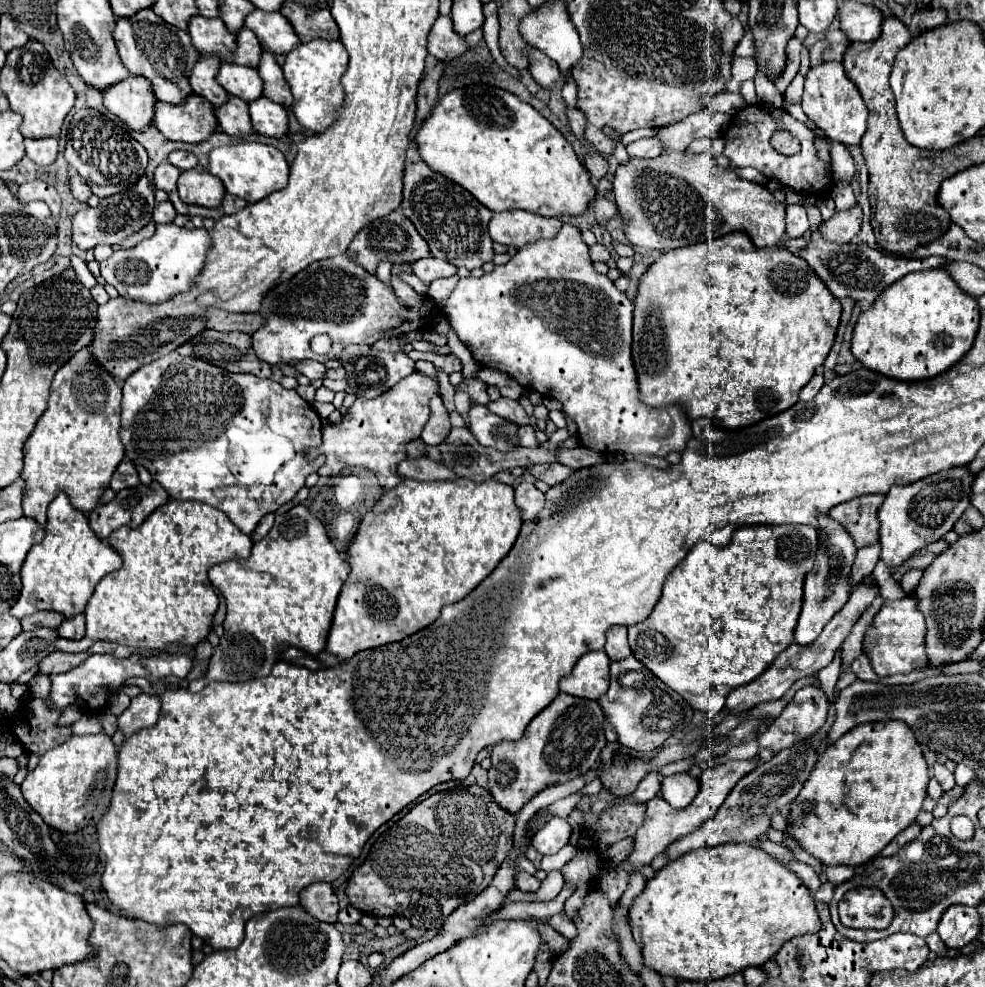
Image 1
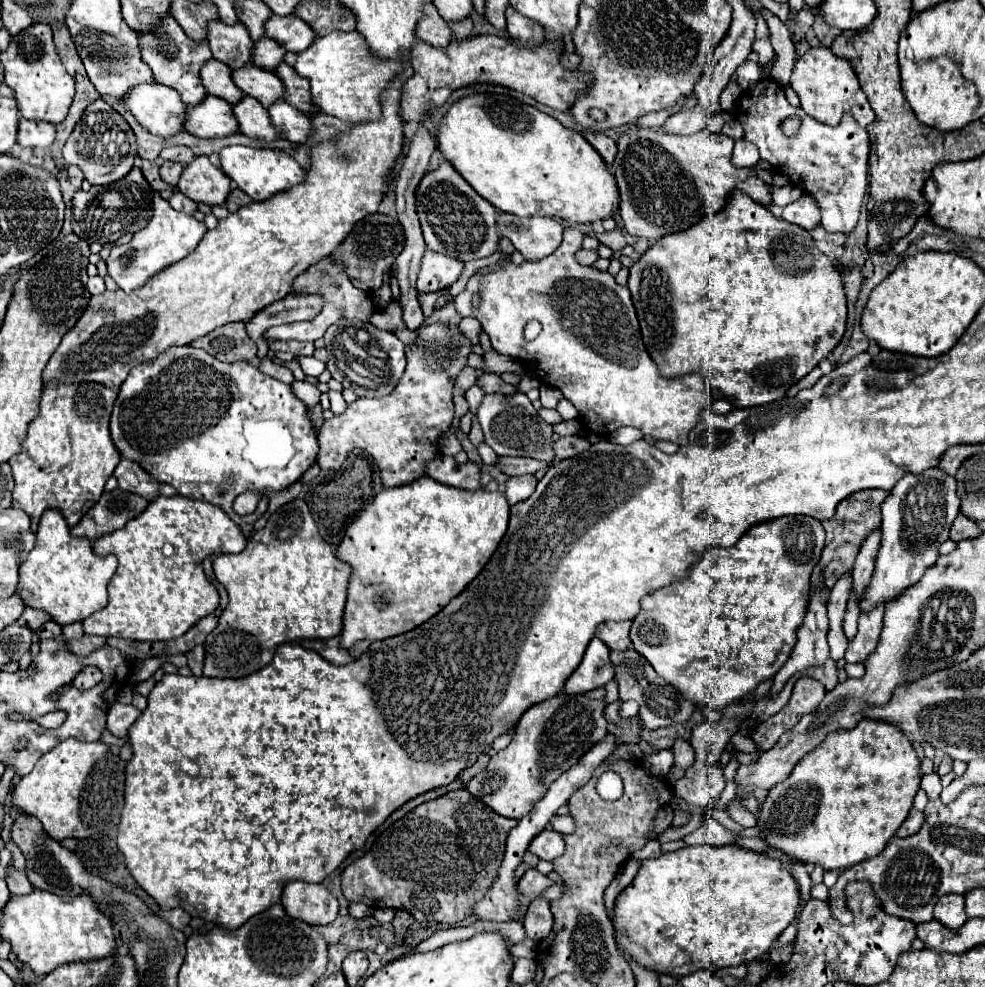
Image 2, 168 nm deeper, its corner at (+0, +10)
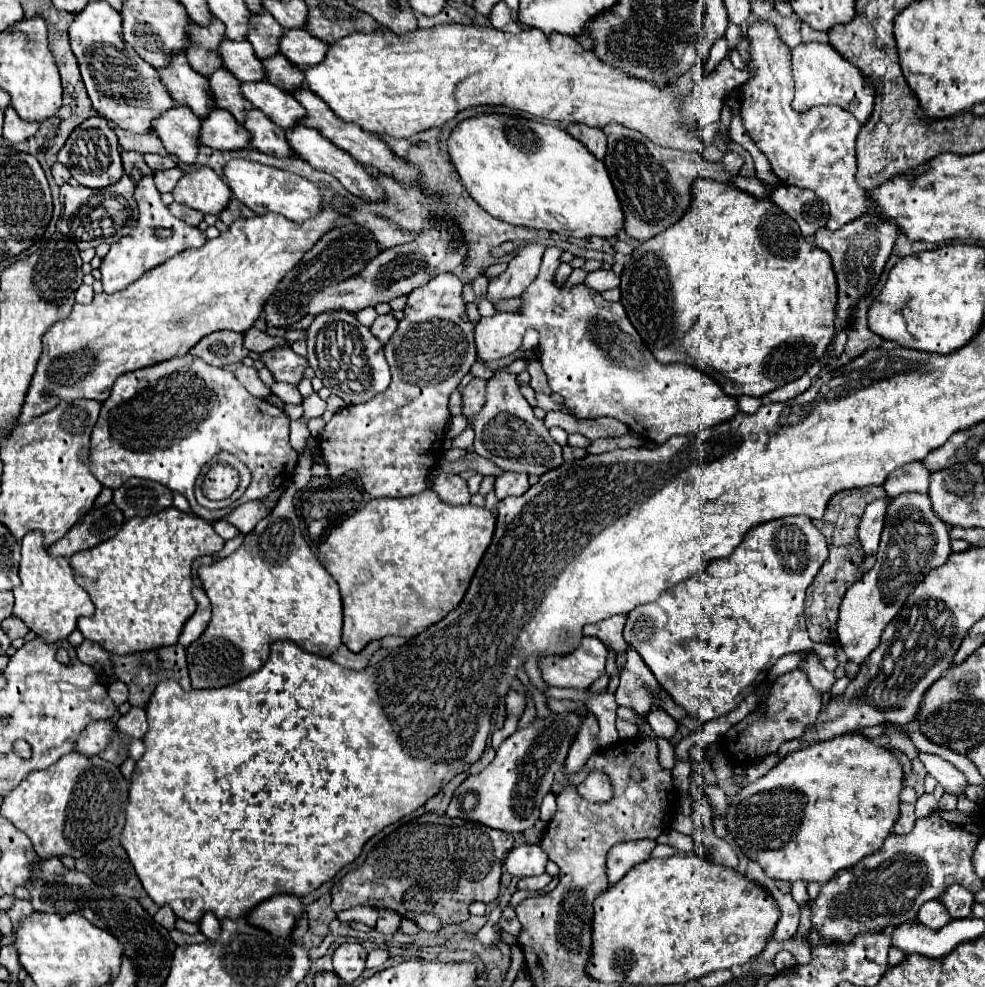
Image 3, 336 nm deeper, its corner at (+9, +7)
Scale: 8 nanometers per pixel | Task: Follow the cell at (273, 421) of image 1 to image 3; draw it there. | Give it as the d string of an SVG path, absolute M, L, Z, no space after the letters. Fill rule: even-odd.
M185 354L169 362L161 362L157 366L127 372L115 380L111 396L103 402L99 420L91 432L89 466L91 474L111 490L121 488L121 484L125 484L129 478L155 480L167 486L169 490L183 494L189 500L193 514L215 522L229 514L235 506L245 504L249 500L261 500L269 492L285 486L291 480L293 470L297 466L297 452L289 444L289 418L281 408L249 394L233 372L209 366L203 360ZM219 450L235 454L251 470L253 480L247 492L229 508L207 510L197 504L193 496L193 486L197 476L201 474L203 464L207 464Z

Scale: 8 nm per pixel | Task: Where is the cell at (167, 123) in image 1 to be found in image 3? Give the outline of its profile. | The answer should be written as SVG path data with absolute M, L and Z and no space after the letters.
M215 108L203 118L201 144L217 150L243 150L251 148L251 132L237 124L231 112Z

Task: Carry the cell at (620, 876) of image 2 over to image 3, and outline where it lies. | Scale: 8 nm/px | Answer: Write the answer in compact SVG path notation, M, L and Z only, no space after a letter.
M637 840L615 844L607 856L607 874L609 884L619 882L633 866L651 858L651 850L657 846L655 840Z

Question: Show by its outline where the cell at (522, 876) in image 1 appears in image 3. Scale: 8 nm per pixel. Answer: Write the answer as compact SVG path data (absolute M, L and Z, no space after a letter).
M545 872L545 874L541 874L541 876L531 876L531 878L521 878L519 882L517 882L517 890L541 890L541 888L545 888L547 884L551 882L551 876Z

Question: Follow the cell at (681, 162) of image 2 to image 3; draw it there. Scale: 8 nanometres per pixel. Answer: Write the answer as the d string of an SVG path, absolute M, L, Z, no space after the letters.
M609 124L603 128L607 134L607 156L605 166L615 186L625 212L625 232L637 240L649 240L675 224L693 202L693 180L705 176L717 182L729 182L743 166L743 156L727 152L723 160L709 162L701 152L681 152L653 144L647 136L637 130L629 130L621 124Z

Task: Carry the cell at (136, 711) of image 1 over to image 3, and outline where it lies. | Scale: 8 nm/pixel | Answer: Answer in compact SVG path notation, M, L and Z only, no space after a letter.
M97 720L89 724L75 742L75 750L85 756L95 756L109 744L109 736L115 732L109 720Z

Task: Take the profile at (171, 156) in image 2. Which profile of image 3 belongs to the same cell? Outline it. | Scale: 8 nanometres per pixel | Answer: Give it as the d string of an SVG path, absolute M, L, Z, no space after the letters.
M145 154L145 162L147 166L157 172L157 170L167 170L167 168L175 168L177 162L173 156L161 156L161 154Z

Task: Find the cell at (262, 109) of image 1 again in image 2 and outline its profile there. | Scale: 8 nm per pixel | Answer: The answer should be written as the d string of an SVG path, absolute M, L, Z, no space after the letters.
M284 99L272 103L268 107L272 125L280 131L280 135L292 143L306 143L306 137L310 135L310 119L302 111L294 109Z

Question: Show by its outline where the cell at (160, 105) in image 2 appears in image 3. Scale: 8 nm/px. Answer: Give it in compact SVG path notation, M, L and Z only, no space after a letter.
M177 106L155 120L155 132L163 140L163 146L171 156L181 160L183 164L195 164L199 154L199 132L201 118L195 116L189 108Z

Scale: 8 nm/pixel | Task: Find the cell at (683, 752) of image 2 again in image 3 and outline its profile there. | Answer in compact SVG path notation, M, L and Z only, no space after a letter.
M653 708L651 712L647 712L645 718L647 718L647 722L651 724L655 736L663 736L663 738L667 738L667 740L673 738L673 734L675 734L675 730L677 730L677 722L675 722L665 710Z

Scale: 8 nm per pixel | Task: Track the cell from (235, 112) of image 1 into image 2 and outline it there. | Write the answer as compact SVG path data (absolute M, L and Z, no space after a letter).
M242 97L236 105L232 105L232 111L244 135L264 141L276 139L276 129L270 125L266 107L262 107L254 97Z

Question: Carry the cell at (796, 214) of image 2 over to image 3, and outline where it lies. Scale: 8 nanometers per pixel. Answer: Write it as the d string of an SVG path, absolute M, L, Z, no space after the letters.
M781 184L771 198L783 212L787 212L799 224L803 236L813 236L819 228L827 226L829 206L821 198L817 198L815 192Z

